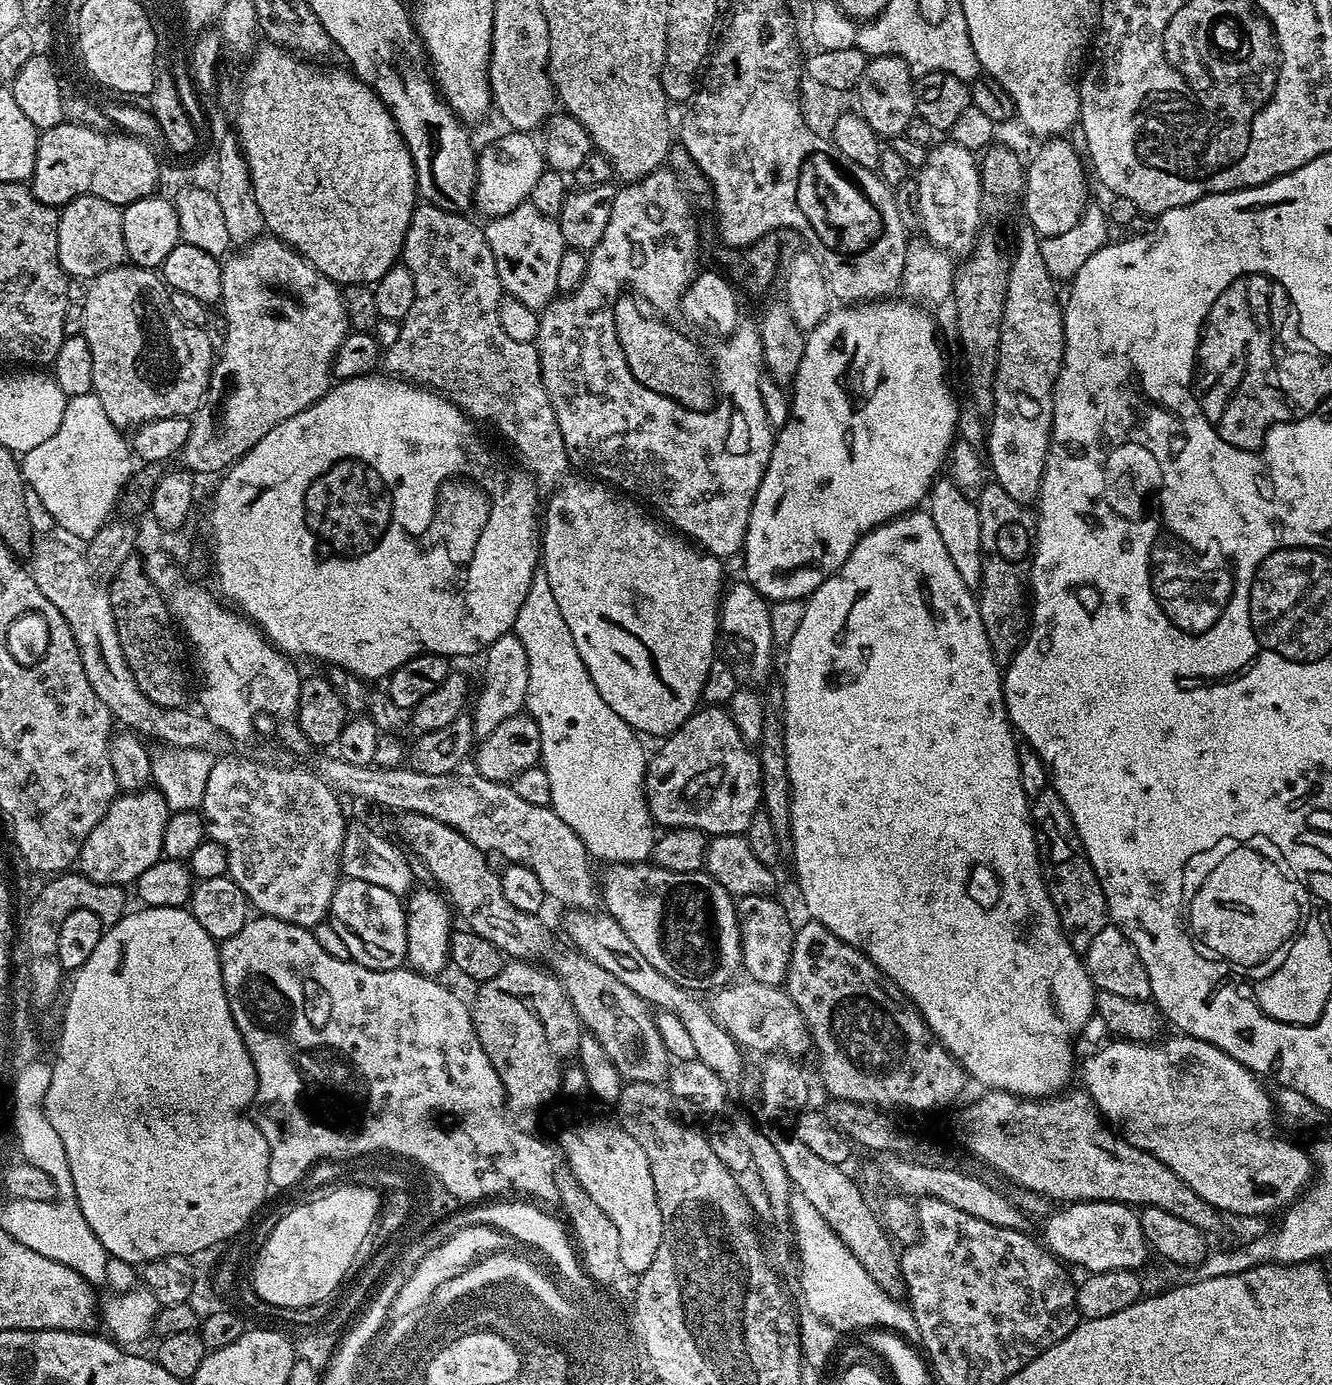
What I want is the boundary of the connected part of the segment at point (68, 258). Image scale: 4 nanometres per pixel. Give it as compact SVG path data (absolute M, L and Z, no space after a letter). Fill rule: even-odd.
M79 196L68 204L63 205L58 212L58 226L56 237L58 238L58 262L62 270L69 278L76 276L83 282L90 282L98 274L102 274L111 268L121 267L125 263L124 235L122 234L122 218L124 213L121 205L111 204L97 196Z

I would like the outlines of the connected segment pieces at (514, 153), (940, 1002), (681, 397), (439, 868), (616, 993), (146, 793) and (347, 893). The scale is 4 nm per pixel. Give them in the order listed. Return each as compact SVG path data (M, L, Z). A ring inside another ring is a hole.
M510 130L506 132L506 135L490 143L484 150L482 148L479 151L476 164L475 194L473 196L475 211L478 210L487 219L496 219L525 203L531 197L535 183L546 171L543 149L537 139L536 142L534 139L536 138L531 133Z
M913 510L905 512L903 516L879 524L872 532L860 537L854 550L846 558L844 565L834 575L826 578L818 590L806 600L806 614L798 626L794 638L790 638L786 649L788 657L784 660L784 733L786 734L786 766L790 774L790 790L792 791L792 830L790 845L792 844L792 862L796 866L796 882L800 886L800 896L808 907L808 916L818 921L826 930L830 930L842 942L854 946L860 952L865 952L877 966L889 976L898 988L912 999L912 1004L922 1013L930 1030L936 1035L937 1040L948 1049L951 1056L963 1066L973 1081L976 1080L988 1090L998 1092L1013 1092L1015 1096L1029 1098L1052 1098L1063 1093L1072 1080L1072 1063L1076 1056L1072 1053L1072 1039L1079 1034L1080 1028L1088 1024L1088 1019L1093 1019L1096 992L1088 970L1084 967L1081 953L1072 948L1072 943L1060 925L1058 914L1054 910L1054 902L1050 902L1048 887L1044 884L1044 869L1040 867L1040 852L1036 849L1036 830L1032 827L1032 814L1030 811L1030 798L1022 790L1022 782L1018 774L1018 747L1017 737L1014 735L1012 721L1008 718L1008 707L1004 705L1004 681L1002 679L1001 665L996 663L992 654L992 647L986 638L986 630L982 626L980 606L973 589L962 582L958 570L954 570L954 562L950 562L950 554L946 554L946 546L942 546L942 534L934 526L927 511Z
M624 294L616 299L612 306L615 333L634 378L648 389L674 400L687 411L707 412L711 409L716 401L716 382L712 377L711 365L704 363L700 355L699 346L666 323L644 317L629 295Z
M406 812L399 817L399 820L400 836L408 843L408 846L406 845L407 851L413 857L416 855L418 859L424 860L429 874L440 883L438 885L439 891L450 901L455 915L459 919L461 916L468 923L465 925L471 931L486 938L486 942L494 942L494 946L498 946L498 950L504 953L505 957L529 962L543 961L542 958L547 954L548 948L544 945L544 924L539 920L541 917L530 912L517 910L514 906L510 906L510 902L506 902L506 898L502 894L500 872L488 865L489 857L481 848L474 846L474 842L470 842L458 830L438 822L438 818L430 818L426 814L418 814L417 812Z
M567 947L553 954L550 968L562 982L581 1025L602 1044L625 1081L663 1085L670 1071L670 1057L666 1046L662 1046L653 1009L630 986L622 986L610 970L602 970L575 947Z
M149 786L142 792L117 795L98 826L90 830L81 844L79 871L99 884L131 885L138 874L142 874L162 858L162 834L166 830L169 815L166 798L155 787Z
M341 879L336 886L336 893L332 895L332 904L328 907L328 916L334 930L338 932L344 945L349 950L351 959L366 966L370 970L394 970L407 961L406 950L406 908L401 897L395 896L390 890L383 889L371 882Z

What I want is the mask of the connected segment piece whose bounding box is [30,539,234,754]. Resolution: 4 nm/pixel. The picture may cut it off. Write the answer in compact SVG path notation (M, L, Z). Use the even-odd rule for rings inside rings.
M37 539L30 556L30 571L38 590L42 590L49 602L58 606L62 618L66 618L68 632L80 651L82 670L86 670L86 682L90 682L90 686L94 686L94 694L106 702L113 721L120 723L121 720L125 729L141 737L157 736L169 748L197 748L213 754L231 753L234 740L202 711L188 712L187 707L163 708L142 694L118 642L108 588L92 573L83 551L79 547L71 548L67 544L69 541L64 540Z

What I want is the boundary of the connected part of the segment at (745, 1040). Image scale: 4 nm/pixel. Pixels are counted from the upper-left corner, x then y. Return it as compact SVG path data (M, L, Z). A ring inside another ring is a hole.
M751 978L745 984L733 982L717 988L707 997L706 1005L712 1017L736 1039L741 1049L759 1054L783 1054L793 1058L803 1057L803 1052L813 1047L808 1027L787 991L775 984L763 984Z

